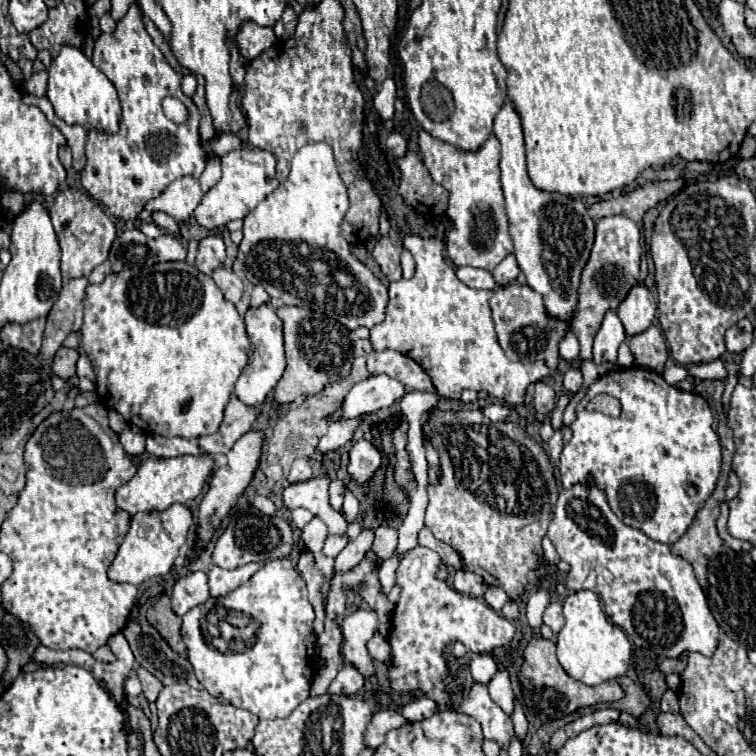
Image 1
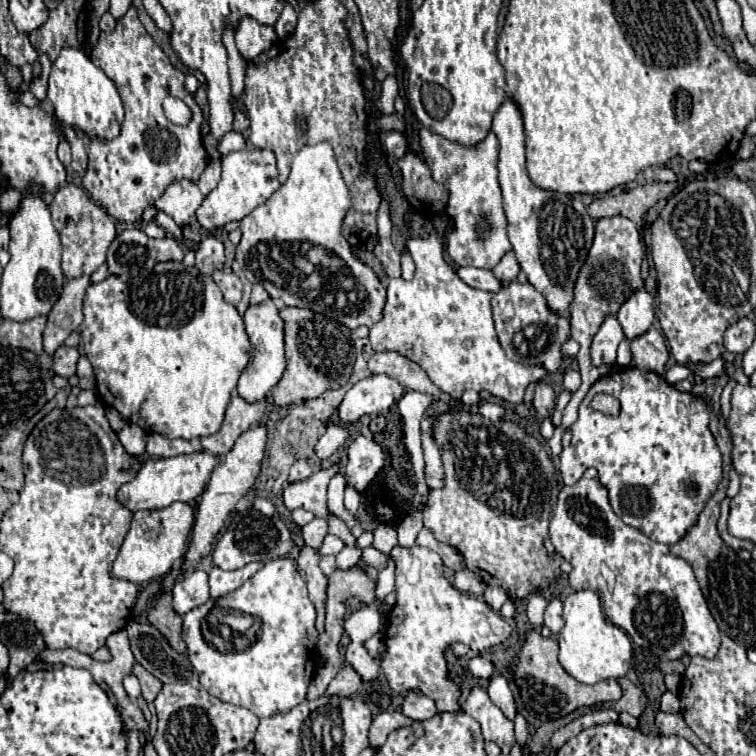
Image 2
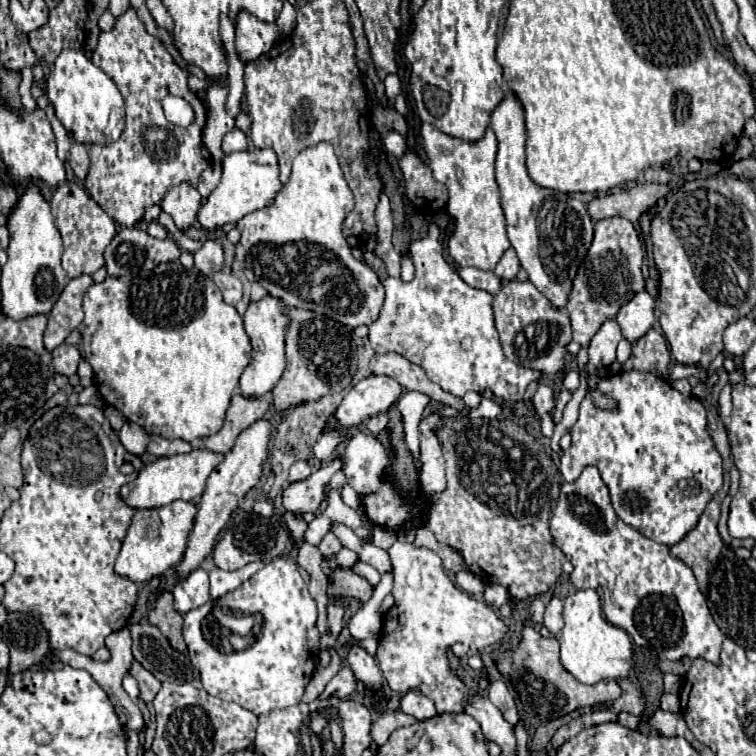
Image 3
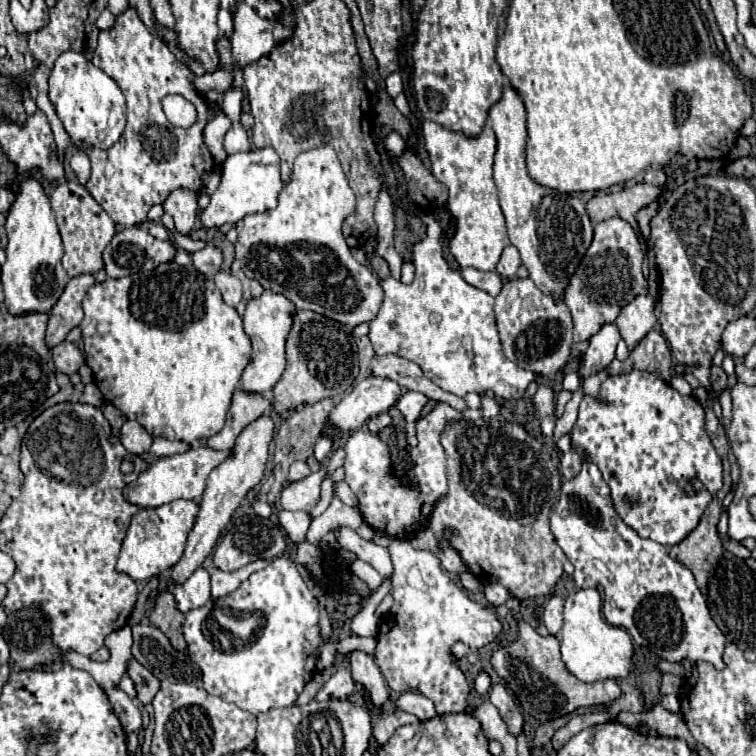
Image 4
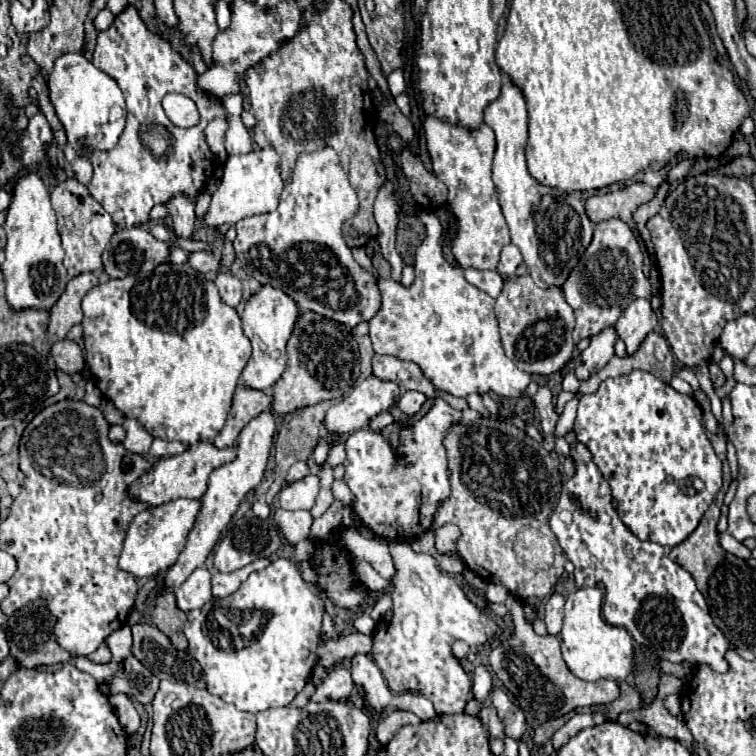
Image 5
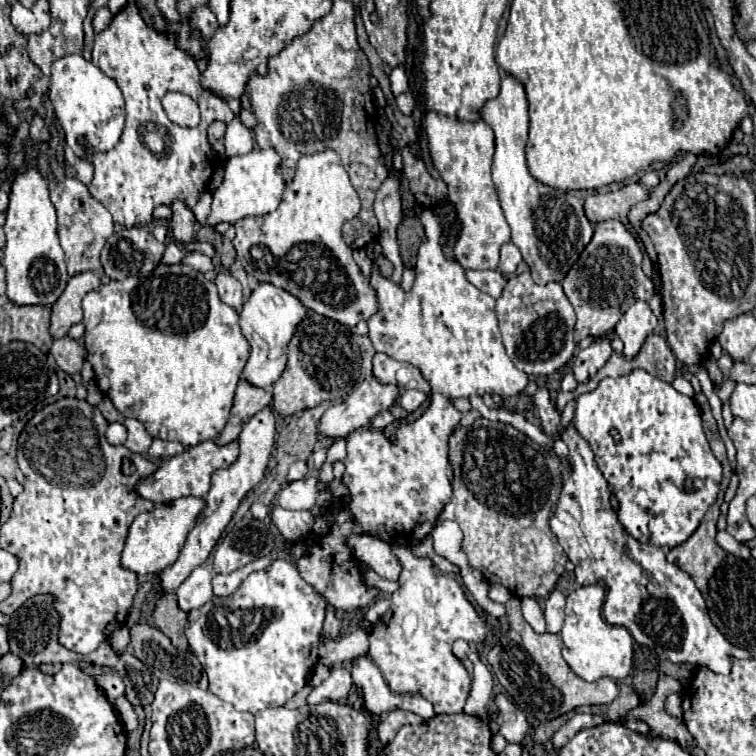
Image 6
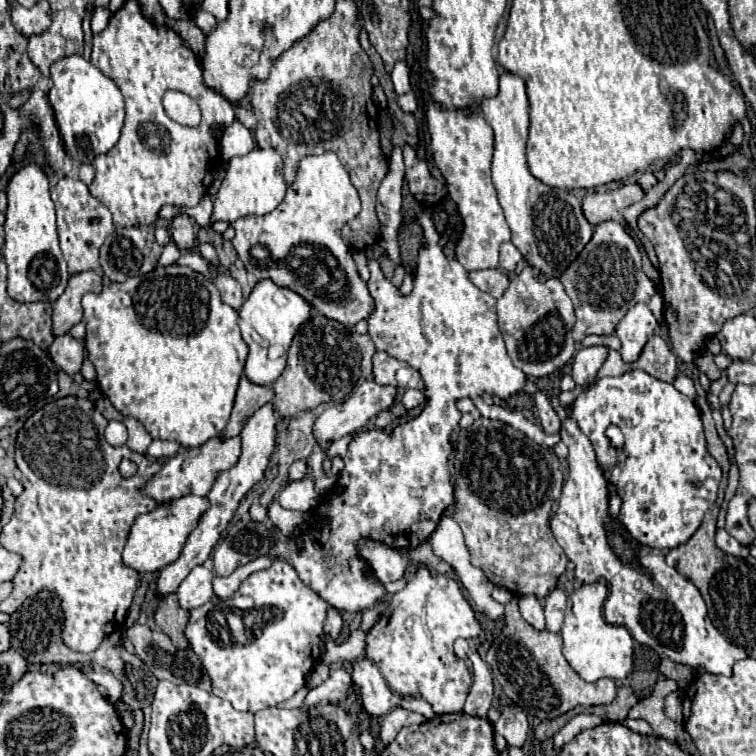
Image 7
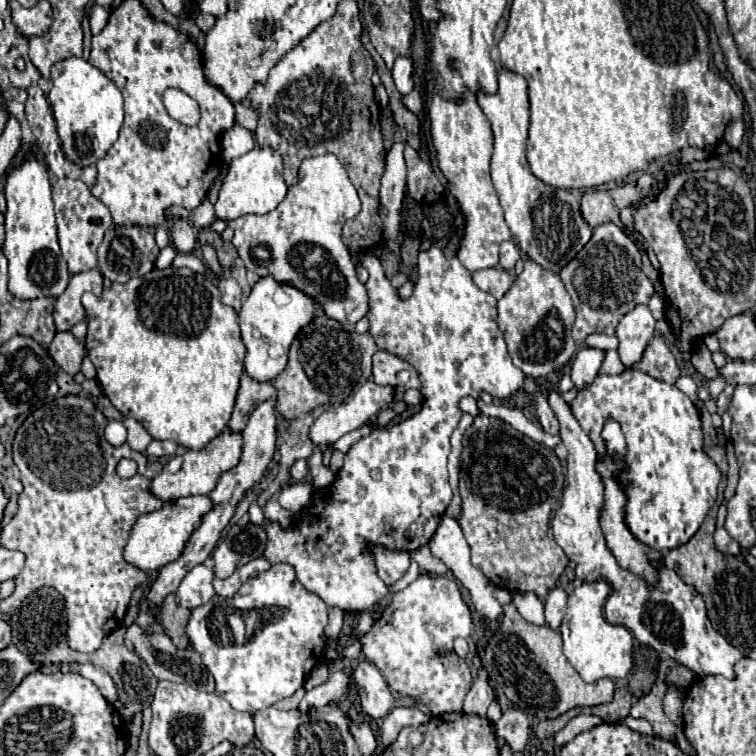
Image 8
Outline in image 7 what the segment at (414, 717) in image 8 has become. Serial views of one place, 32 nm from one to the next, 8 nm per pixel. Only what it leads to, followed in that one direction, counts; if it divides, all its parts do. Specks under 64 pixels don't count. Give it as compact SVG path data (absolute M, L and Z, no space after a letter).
M394 708L380 722L380 740L388 746L396 738L396 734L400 732L400 728L412 726L412 724L422 724L422 722L426 722L424 716L410 712L410 710L404 710L404 708Z

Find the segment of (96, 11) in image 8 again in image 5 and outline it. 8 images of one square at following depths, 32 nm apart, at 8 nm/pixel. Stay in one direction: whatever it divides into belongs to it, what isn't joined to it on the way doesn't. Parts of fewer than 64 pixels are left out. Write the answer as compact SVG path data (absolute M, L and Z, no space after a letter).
M102 10L102 12L96 16L94 26L96 26L96 30L108 30L108 28L112 26L112 22L114 22L114 16L110 14L110 10Z

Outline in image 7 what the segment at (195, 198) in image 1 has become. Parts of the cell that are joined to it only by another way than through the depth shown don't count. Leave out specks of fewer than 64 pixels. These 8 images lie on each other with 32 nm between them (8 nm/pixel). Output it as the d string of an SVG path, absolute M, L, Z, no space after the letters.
M178 212L172 220L170 234L172 234L172 238L180 250L190 250L194 246L194 240L196 240L192 218L186 212Z

